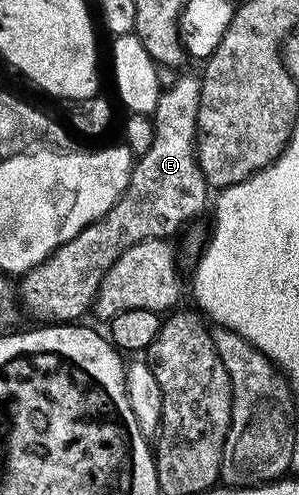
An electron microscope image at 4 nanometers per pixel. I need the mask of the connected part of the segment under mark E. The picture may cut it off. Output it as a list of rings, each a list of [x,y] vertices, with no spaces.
[[[191,74],[184,78],[179,78],[171,87],[164,89],[159,95],[159,103],[153,115],[155,124],[155,135],[153,136],[153,148],[149,152],[138,155],[137,161],[133,166],[133,173],[125,192],[105,212],[102,218],[91,222],[73,240],[61,244],[50,254],[40,266],[35,266],[27,274],[22,275],[23,282],[17,286],[17,298],[23,306],[38,321],[43,324],[71,324],[83,313],[92,309],[95,301],[95,294],[99,290],[101,280],[109,268],[125,252],[125,248],[133,248],[133,244],[141,244],[141,240],[150,238],[170,239],[171,234],[178,232],[182,226],[187,226],[203,209],[208,209],[209,198],[207,202],[207,193],[209,187],[205,176],[199,167],[199,161],[195,155],[195,140],[197,137],[197,127],[195,117],[199,111],[199,97],[201,88],[199,87],[200,79]]]

